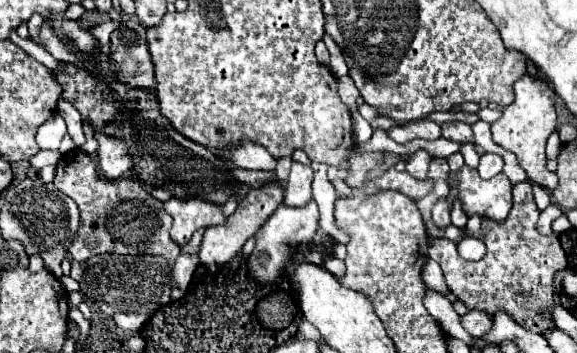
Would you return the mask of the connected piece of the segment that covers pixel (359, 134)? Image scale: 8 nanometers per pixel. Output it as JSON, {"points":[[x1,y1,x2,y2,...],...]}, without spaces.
{"points":[[352,112,352,120,354,120,354,140,358,144,364,144,366,140,370,140,372,126,360,116,360,112]]}

